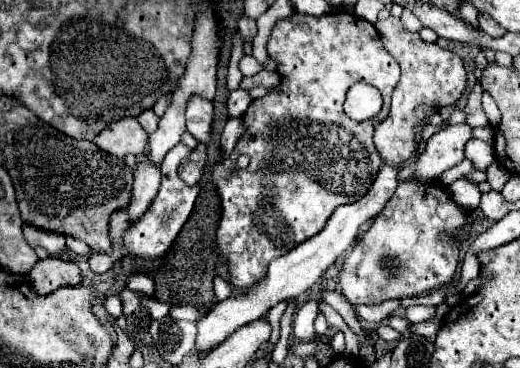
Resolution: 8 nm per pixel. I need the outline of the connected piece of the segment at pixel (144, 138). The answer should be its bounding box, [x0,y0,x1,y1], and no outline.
[94,117,148,159]

